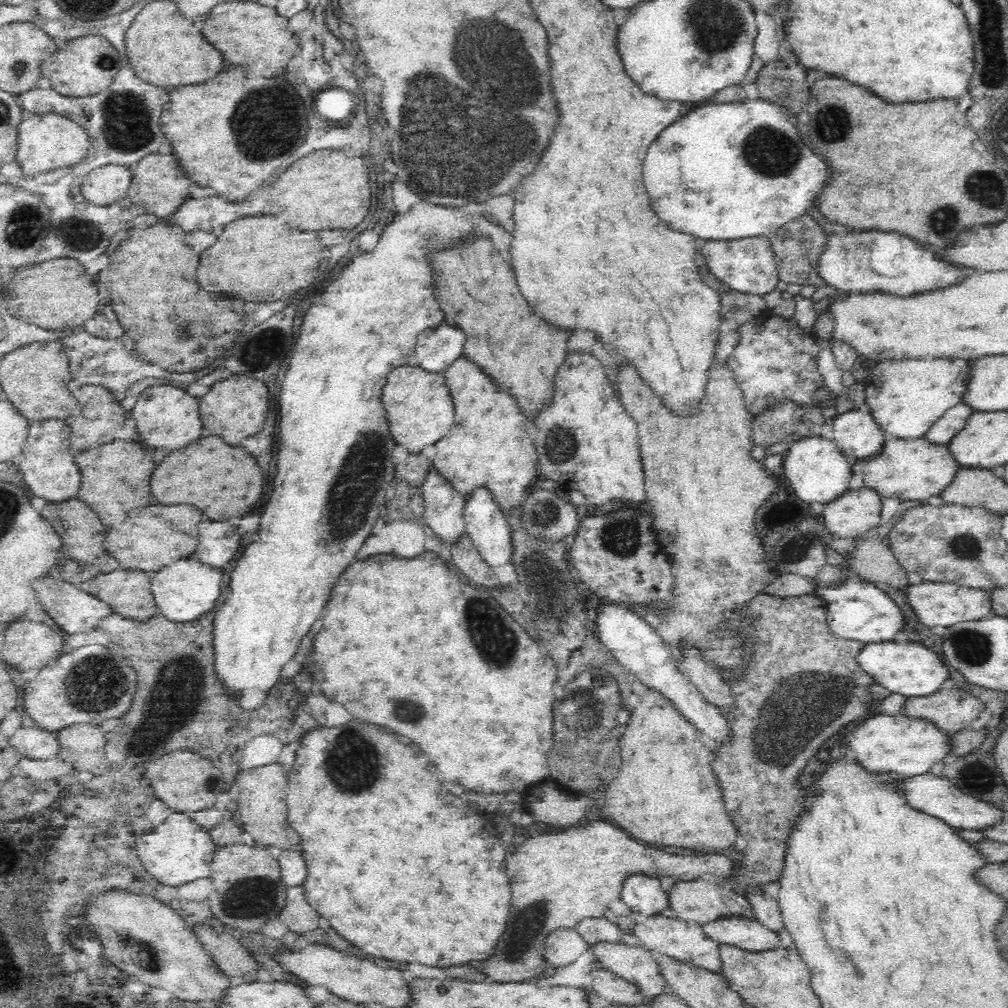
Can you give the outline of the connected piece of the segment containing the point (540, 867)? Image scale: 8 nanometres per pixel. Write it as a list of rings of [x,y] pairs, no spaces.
[[[590,820],[583,826],[567,827],[561,833],[539,834],[526,839],[518,849],[506,857],[508,860],[508,878],[510,878],[511,906],[510,922],[506,927],[506,934],[502,938],[502,946],[496,948],[496,956],[492,956],[486,962],[474,962],[472,966],[485,972],[491,982],[524,982],[530,981],[532,976],[540,973],[542,966],[528,968],[526,964],[518,964],[518,958],[522,962],[532,958],[544,958],[546,936],[556,928],[576,927],[583,919],[605,917],[608,905],[612,900],[621,899],[624,882],[634,876],[642,874],[657,880],[672,878],[678,880],[702,879],[700,874],[714,874],[714,880],[721,882],[732,874],[734,863],[722,852],[708,852],[708,854],[692,854],[692,856],[680,856],[680,854],[668,854],[658,848],[648,848],[636,840],[632,840],[626,832],[614,828],[609,820],[594,822]]]

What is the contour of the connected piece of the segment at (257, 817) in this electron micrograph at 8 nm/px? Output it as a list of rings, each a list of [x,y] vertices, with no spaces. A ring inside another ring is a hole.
[[[276,762],[248,770],[234,772],[234,781],[238,786],[237,809],[240,812],[242,827],[249,832],[258,847],[279,847],[288,850],[300,842],[298,832],[288,826],[287,794],[289,791],[289,771],[283,764]]]

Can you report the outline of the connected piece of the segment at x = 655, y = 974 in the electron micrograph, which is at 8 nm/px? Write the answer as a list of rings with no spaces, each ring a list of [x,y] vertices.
[[[622,940],[595,943],[590,947],[602,969],[635,984],[648,1001],[669,991],[658,967],[658,956],[652,955],[650,950],[626,946]]]

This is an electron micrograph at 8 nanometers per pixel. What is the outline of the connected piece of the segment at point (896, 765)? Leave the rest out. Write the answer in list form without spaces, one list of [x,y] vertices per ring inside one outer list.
[[[876,715],[849,731],[840,741],[846,750],[855,752],[855,759],[870,772],[892,772],[899,777],[930,773],[932,766],[952,754],[950,733],[928,720],[902,715]]]

